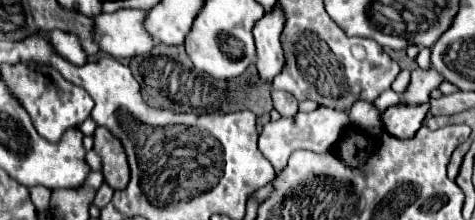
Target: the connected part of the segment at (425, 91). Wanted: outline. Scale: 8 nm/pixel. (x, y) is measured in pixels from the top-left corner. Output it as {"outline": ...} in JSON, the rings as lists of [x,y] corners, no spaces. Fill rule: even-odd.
{"outline":[[[431,66],[427,70],[415,68],[411,76],[411,86],[407,88],[407,94],[401,94],[403,102],[429,102],[429,96],[439,84],[445,82],[445,78]]]}

